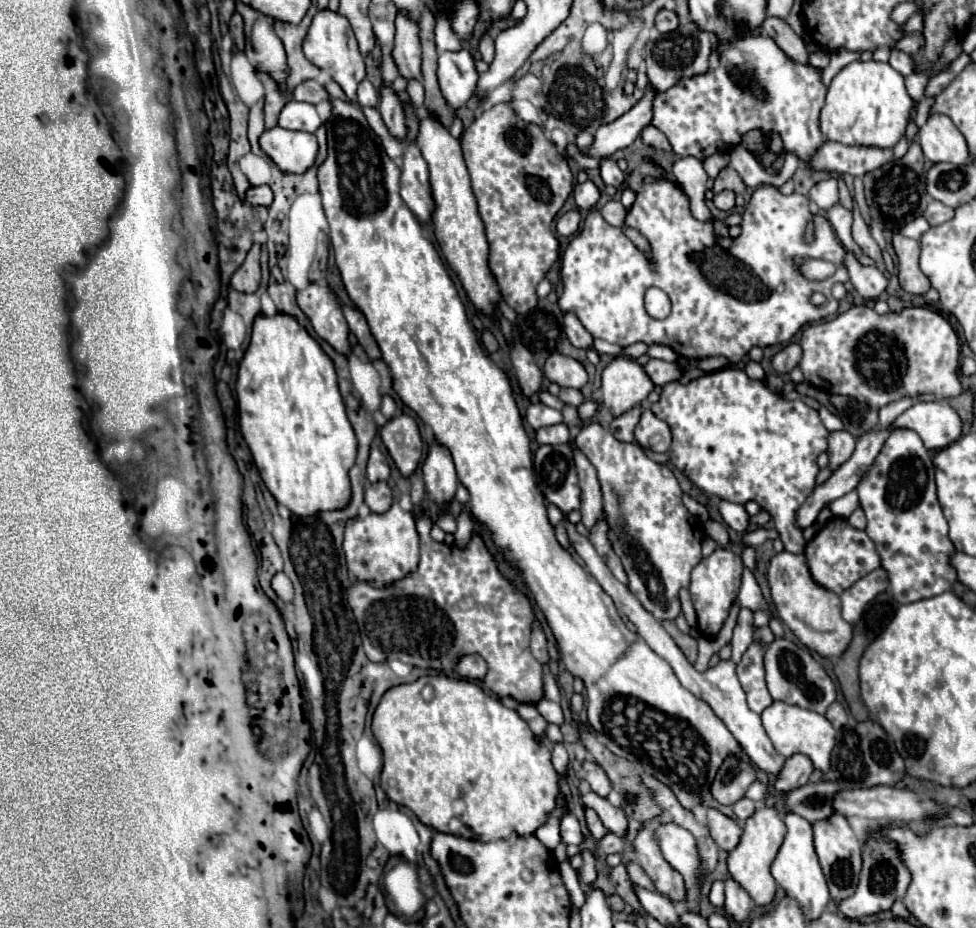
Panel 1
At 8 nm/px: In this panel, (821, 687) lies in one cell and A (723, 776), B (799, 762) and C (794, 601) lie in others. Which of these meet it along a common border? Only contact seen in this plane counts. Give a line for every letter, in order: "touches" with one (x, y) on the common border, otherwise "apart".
A: apart
B: apart
C: touches (800, 643)

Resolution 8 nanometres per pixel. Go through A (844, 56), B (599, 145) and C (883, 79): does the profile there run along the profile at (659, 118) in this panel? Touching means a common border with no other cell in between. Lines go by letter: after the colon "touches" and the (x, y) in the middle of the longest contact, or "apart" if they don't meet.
A: touches (822, 77)
B: touches (652, 108)
C: touches (819, 114)

